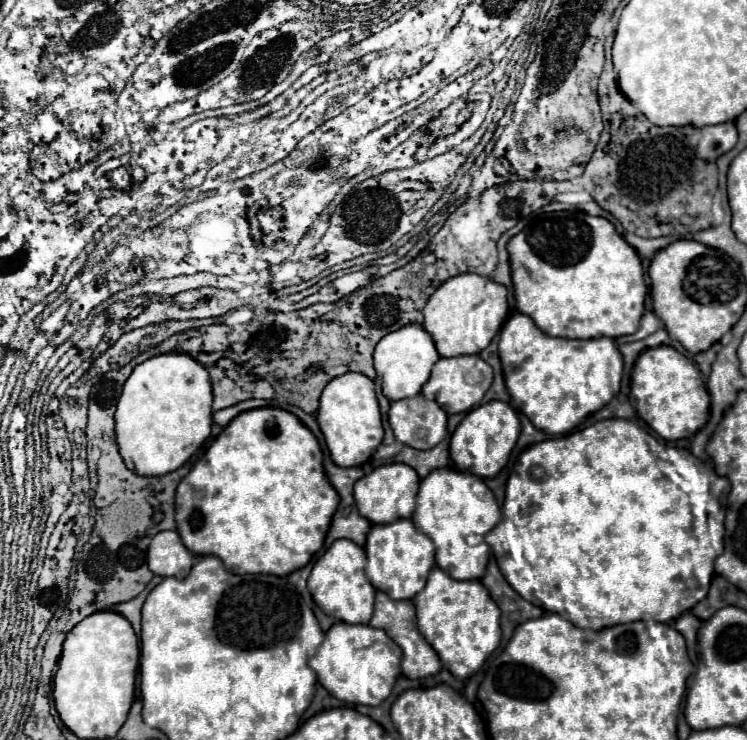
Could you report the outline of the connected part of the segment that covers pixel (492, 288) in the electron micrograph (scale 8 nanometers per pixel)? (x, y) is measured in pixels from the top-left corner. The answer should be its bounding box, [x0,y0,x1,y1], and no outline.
[423,275,507,357]

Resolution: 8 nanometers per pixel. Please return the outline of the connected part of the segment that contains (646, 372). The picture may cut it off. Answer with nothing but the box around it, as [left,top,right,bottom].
[629,347,709,441]

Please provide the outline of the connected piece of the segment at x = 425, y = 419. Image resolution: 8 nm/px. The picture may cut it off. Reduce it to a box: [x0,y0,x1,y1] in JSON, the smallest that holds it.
[389,395,447,449]

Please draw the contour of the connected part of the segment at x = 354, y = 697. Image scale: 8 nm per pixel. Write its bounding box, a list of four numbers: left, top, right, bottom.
[309,623,401,705]

